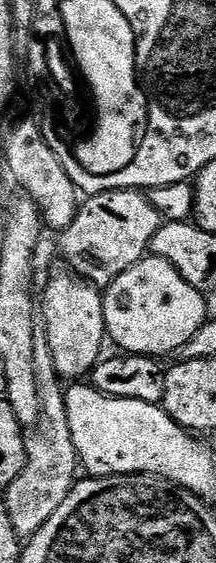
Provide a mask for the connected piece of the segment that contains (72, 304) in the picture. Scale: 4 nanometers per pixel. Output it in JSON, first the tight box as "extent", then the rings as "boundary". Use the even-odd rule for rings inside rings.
{"extent":[39,272,107,383],"boundary":[[[72,272],[57,273],[45,285],[45,302],[40,302],[39,313],[45,318],[47,327],[47,343],[51,343],[51,359],[55,361],[55,371],[58,377],[73,383],[85,379],[93,372],[98,361],[102,360],[101,348],[107,345],[105,331],[105,302],[100,288],[94,287],[87,281],[78,279]]]}

